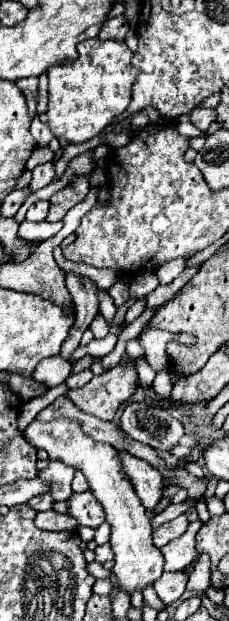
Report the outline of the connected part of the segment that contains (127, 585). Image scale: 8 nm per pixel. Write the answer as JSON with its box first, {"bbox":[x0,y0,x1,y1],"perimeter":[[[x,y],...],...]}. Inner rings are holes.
{"bbox":[25,420,163,594],"perimeter":[[[33,420],[25,428],[25,438],[35,448],[47,450],[49,458],[63,460],[69,466],[81,470],[99,502],[103,502],[103,510],[107,514],[107,522],[111,524],[111,540],[115,552],[115,566],[113,572],[117,576],[117,582],[125,594],[133,594],[135,590],[145,590],[163,574],[163,554],[159,548],[155,548],[151,540],[151,522],[145,514],[145,508],[135,494],[129,478],[123,474],[121,462],[117,460],[117,452],[111,444],[95,442],[89,436],[85,436],[79,428],[79,422],[75,420],[53,420],[53,422],[39,422]]]}

